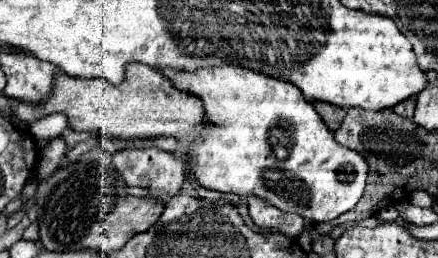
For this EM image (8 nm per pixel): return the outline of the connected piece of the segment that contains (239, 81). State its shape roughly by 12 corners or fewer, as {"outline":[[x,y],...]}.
{"outline":[[163,69],[205,103],[203,187],[313,223],[353,209],[369,165],[287,81]]}

